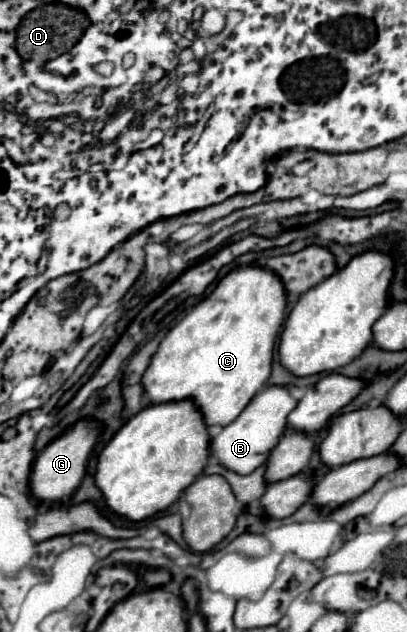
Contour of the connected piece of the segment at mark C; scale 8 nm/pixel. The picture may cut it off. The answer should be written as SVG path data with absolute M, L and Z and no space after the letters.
M240 266L228 272L210 296L198 302L184 320L180 320L160 342L146 374L142 376L142 386L152 404L172 402L192 398L200 412L204 414L204 422L208 426L230 424L264 388L270 378L272 354L276 336L284 324L286 314L286 290L282 290L282 282L278 282L278 274L270 274L270 270L262 270L262 266Z

